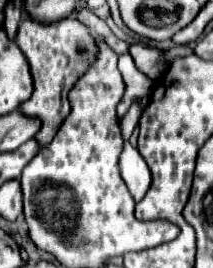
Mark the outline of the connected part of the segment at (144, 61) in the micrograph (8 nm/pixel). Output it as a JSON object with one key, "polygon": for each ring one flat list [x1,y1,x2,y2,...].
{"polygon":[[131,43,129,53,135,59,135,65,154,81,160,79,166,62,159,62,160,49,143,47,141,43]]}

